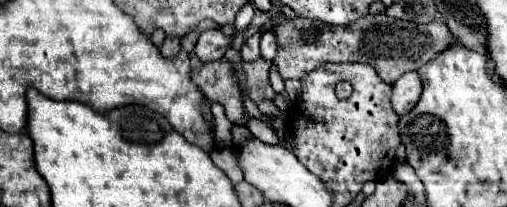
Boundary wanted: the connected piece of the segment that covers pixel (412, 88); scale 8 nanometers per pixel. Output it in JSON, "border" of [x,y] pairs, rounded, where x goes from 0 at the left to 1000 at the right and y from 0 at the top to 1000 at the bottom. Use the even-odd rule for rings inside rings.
{"border":[[[821,343],[797,353],[785,391],[773,401],[773,527],[785,556],[805,546],[824,498],[824,469],[832,449],[832,411],[828,401],[832,391],[828,391]]]}

